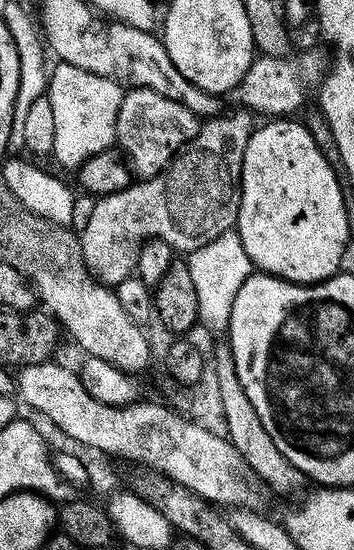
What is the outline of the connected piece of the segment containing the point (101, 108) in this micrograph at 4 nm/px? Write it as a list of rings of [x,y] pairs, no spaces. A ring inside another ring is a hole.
[[[56,63],[50,69],[47,90],[45,95],[53,105],[53,123],[56,124],[55,137],[53,137],[53,159],[63,168],[78,170],[83,163],[116,143],[115,123],[117,114],[121,110],[124,87],[109,78],[101,78],[101,74],[89,74],[89,70],[81,70],[81,66]]]

